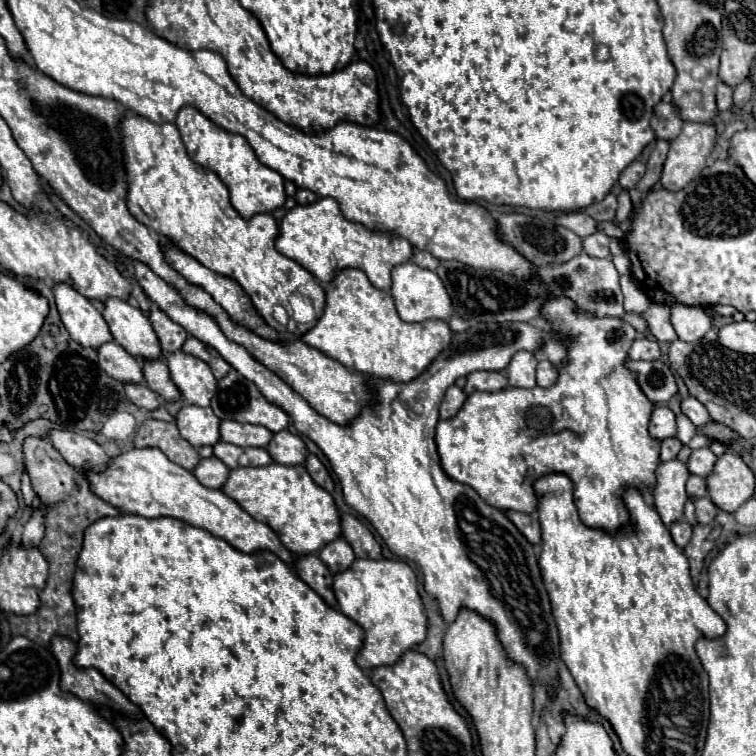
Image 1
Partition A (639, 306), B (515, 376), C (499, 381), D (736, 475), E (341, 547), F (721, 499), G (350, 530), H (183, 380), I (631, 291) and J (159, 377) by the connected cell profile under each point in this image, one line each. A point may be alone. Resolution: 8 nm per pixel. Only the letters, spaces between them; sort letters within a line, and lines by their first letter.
A I
B
C
D F
E
G
H
J

